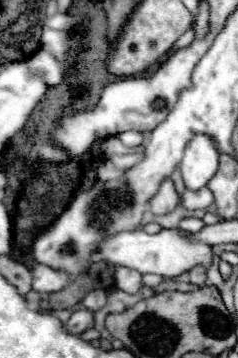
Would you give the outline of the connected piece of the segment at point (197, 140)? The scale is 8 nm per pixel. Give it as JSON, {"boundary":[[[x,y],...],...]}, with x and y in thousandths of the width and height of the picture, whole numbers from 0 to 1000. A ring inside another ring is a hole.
{"boundary":[[[819,377],[761,444],[761,483],[777,522],[828,534],[870,517],[870,506],[903,489],[920,461],[920,422],[903,416],[903,394],[870,377]]]}

